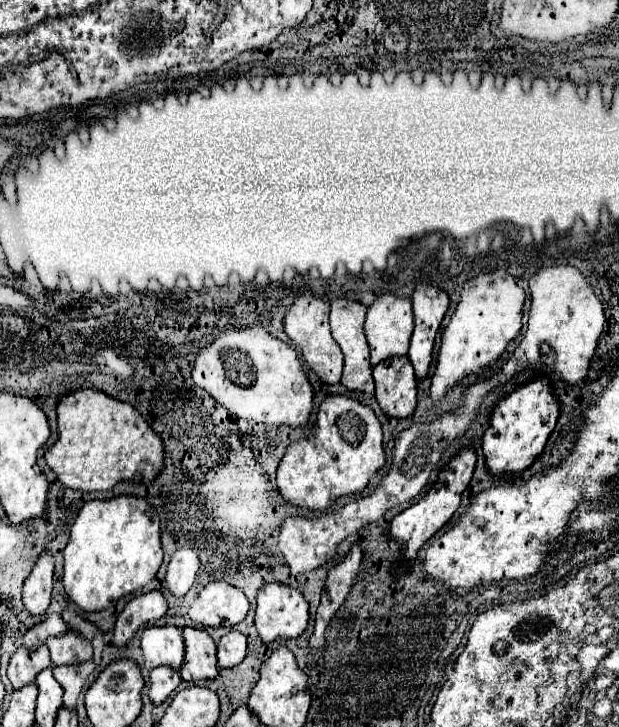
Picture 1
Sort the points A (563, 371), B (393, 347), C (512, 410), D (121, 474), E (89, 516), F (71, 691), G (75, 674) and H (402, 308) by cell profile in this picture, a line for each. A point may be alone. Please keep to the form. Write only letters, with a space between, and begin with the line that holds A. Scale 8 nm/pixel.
A
B H
C
D
E
F G

